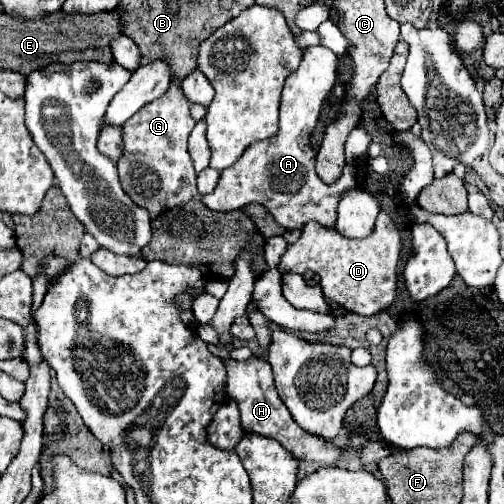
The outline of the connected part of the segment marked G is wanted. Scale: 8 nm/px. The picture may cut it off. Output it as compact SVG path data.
M172 80L164 96L142 106L122 126L124 152L116 162L120 182L124 192L134 200L134 204L150 212L150 218L158 216L166 208L186 204L198 194L196 172L186 148L188 136L196 122L190 116L192 102L186 98L178 84L180 84L178 80Z

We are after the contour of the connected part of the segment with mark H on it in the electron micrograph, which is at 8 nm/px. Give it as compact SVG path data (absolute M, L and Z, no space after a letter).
M250 356L246 360L234 360L234 358L224 358L222 360L228 372L228 396L238 404L240 408L240 422L244 432L250 434L262 434L268 438L278 440L296 460L306 460L306 462L322 462L322 464L332 464L336 462L342 454L344 448L332 444L330 440L310 434L306 430L302 430L294 418L290 416L288 408L284 406L284 402L280 400L276 386L272 382L272 370L270 370L270 362L258 356Z

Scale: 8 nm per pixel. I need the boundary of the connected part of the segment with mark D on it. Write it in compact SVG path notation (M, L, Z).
M382 210L376 218L374 230L362 240L350 240L334 228L326 228L310 220L302 228L298 242L288 246L282 258L282 272L304 274L312 270L320 276L320 286L330 304L342 306L360 316L372 316L394 302L397 287L397 266L402 246L400 231L392 218Z

